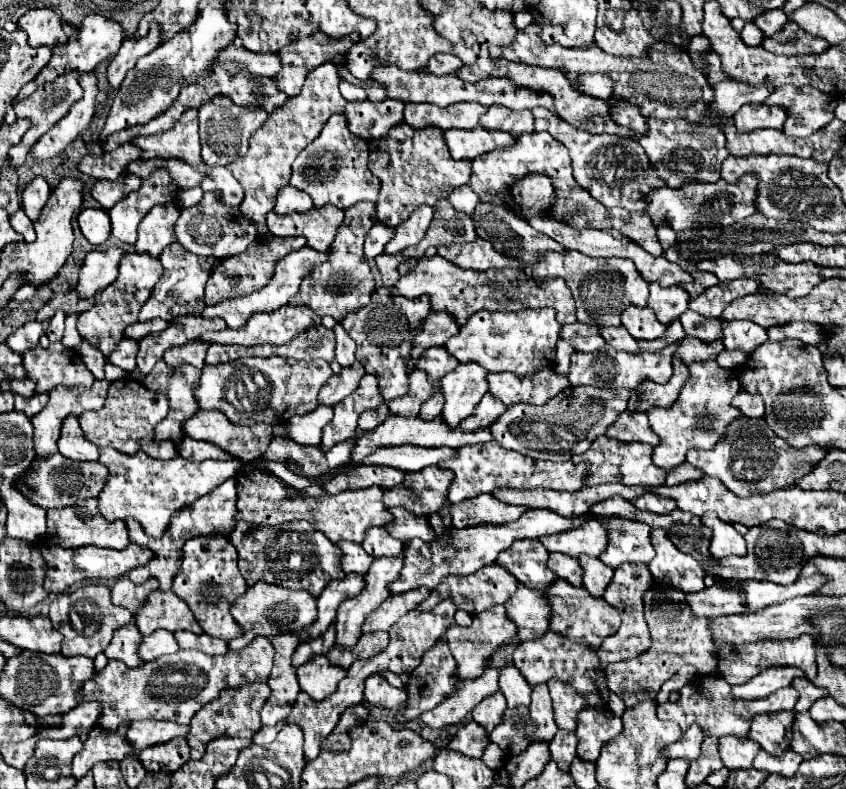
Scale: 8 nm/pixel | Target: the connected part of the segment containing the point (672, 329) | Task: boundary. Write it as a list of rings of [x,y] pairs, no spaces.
[[[674,320],[670,326],[668,326],[668,330],[666,330],[666,334],[662,336],[662,338],[658,338],[658,340],[650,340],[650,342],[638,342],[638,346],[642,348],[642,350],[662,350],[662,348],[666,348],[668,344],[674,344],[674,342],[680,342],[682,338],[686,336],[686,332],[682,330],[682,324],[678,322],[678,320]]]

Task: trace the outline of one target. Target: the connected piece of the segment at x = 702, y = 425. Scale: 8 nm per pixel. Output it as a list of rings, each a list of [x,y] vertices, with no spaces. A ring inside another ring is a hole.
[[[708,360],[708,362],[692,362],[688,366],[688,372],[690,378],[680,390],[680,396],[674,402],[674,406],[648,410],[650,426],[660,436],[660,446],[654,448],[652,458],[656,466],[664,468],[666,472],[682,464],[686,460],[688,450],[694,448],[712,450],[716,442],[724,436],[728,424],[732,424],[736,418],[742,416],[742,412],[730,404],[730,398],[734,398],[740,392],[736,370],[722,368],[718,366],[716,360]]]

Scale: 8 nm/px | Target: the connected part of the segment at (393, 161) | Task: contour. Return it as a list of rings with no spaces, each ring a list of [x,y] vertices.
[[[396,126],[378,142],[370,142],[370,170],[380,178],[382,188],[376,202],[378,220],[386,226],[398,226],[418,206],[436,206],[436,200],[448,198],[450,192],[470,182],[472,164],[466,160],[450,158],[444,142],[444,130],[428,126],[426,130],[414,130],[412,126]]]

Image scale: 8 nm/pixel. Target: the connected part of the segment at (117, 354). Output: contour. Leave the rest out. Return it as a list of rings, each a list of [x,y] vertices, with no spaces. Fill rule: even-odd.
[[[124,336],[124,338],[118,342],[118,346],[112,350],[110,362],[116,364],[116,366],[120,366],[122,370],[130,372],[130,370],[134,370],[134,366],[136,366],[136,352],[138,352],[138,342]]]

